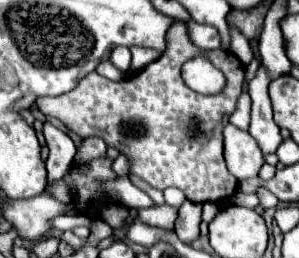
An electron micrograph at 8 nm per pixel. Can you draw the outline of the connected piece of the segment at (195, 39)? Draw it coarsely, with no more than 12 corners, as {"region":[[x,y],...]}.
{"region":[[185,22],[189,40],[201,50],[221,46],[219,32],[207,24]]}

